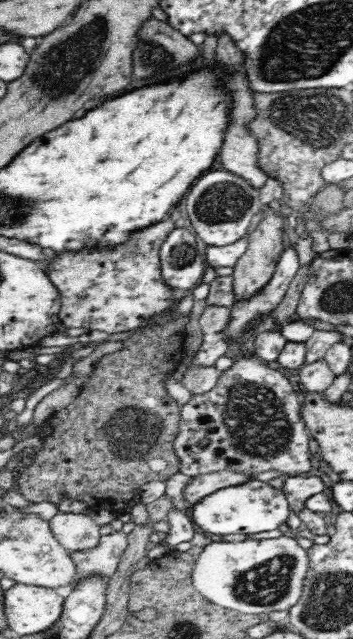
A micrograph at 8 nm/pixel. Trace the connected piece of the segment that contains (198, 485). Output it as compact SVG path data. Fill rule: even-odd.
M216 471L216 473L206 473L206 475L195 476L192 481L184 488L184 500L191 506L196 506L208 495L233 485L238 485L249 480L251 475L236 473L235 471Z

